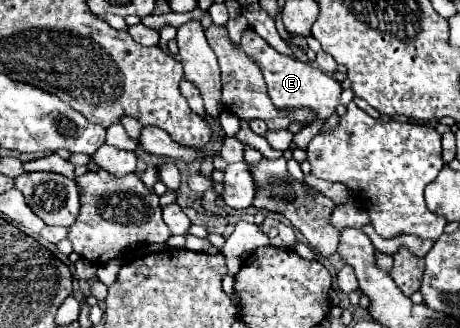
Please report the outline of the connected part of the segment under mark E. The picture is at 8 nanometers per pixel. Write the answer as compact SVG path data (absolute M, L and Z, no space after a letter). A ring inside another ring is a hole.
M246 28L242 32L242 42L240 42L242 50L258 64L258 68L264 74L266 86L268 86L268 96L272 98L272 104L278 110L296 110L296 108L308 108L314 112L314 122L318 120L328 120L334 112L336 106L340 102L340 82L336 82L330 74L324 74L318 66L296 60L288 54L280 54L276 52L266 40L262 40L252 28Z

